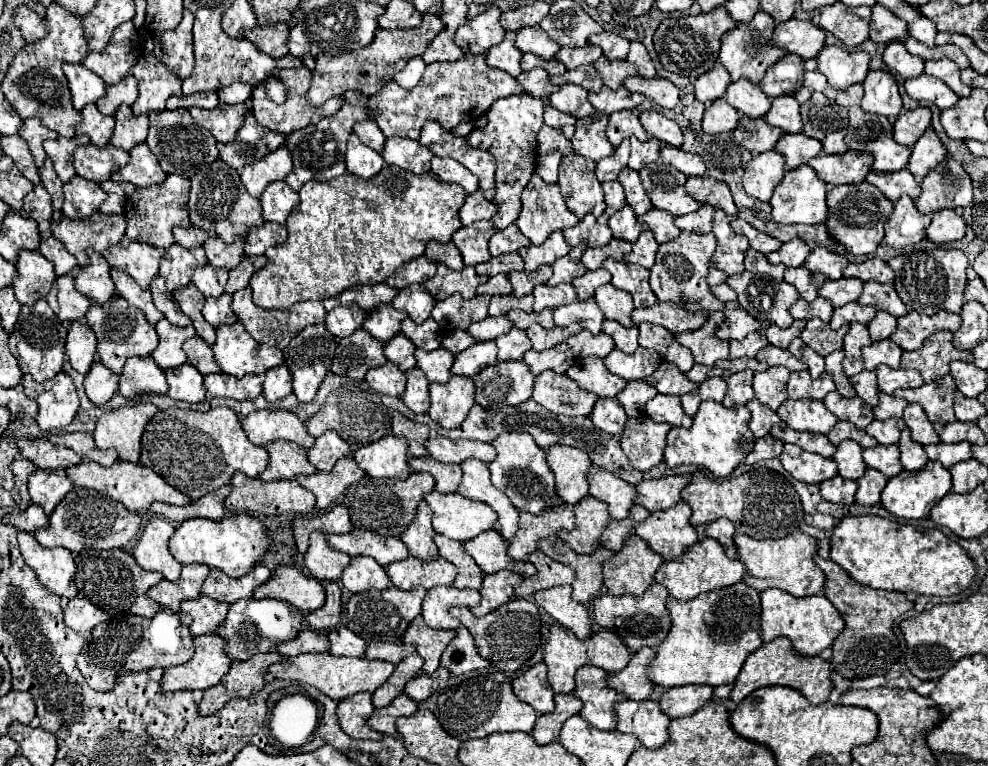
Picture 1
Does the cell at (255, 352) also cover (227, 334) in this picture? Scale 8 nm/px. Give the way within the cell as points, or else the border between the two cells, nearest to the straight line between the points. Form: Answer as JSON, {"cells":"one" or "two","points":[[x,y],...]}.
{"cells":"one","points":[[237,344]]}

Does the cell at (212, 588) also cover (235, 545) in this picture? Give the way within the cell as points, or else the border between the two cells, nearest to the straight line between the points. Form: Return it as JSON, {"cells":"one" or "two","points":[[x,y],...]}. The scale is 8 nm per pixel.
{"cells":"two","points":[[211,569],[223,571],[226,575],[233,578],[240,578],[245,574],[251,573],[252,569],[256,568],[256,565],[261,564]]}

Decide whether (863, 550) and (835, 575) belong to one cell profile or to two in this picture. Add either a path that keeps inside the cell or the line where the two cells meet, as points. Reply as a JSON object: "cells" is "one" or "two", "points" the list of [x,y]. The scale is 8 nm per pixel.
{"cells":"two","points":[[830,558],[860,585],[867,585],[877,590],[899,591],[911,596]]}

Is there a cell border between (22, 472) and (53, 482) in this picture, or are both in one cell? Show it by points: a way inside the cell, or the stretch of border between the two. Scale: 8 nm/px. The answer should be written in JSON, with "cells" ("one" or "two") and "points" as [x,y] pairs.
{"cells":"two","points":[[31,504],[31,497],[29,496],[27,484],[28,479],[31,478],[32,473],[34,473],[34,471],[37,468]]}

